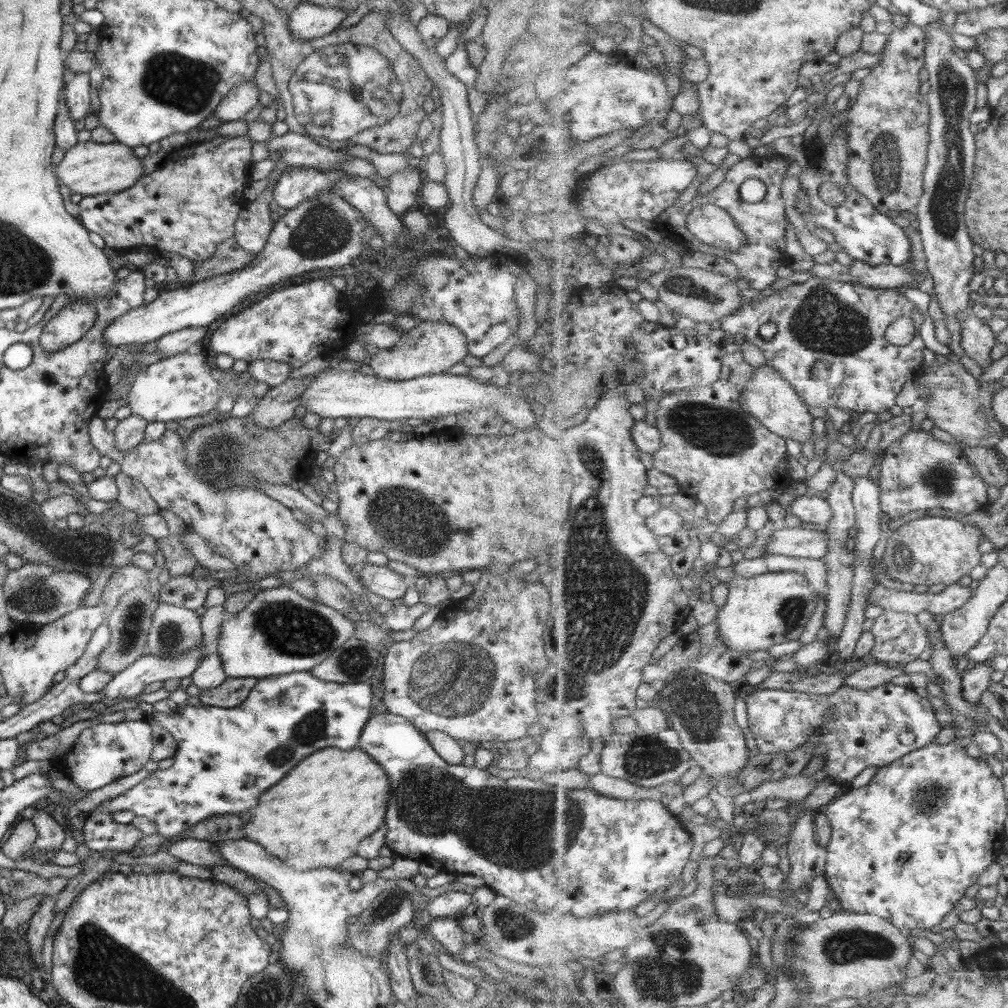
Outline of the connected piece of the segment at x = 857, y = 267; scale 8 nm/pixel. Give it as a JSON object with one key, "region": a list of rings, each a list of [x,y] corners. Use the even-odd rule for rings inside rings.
{"region":[[[853,260],[846,270],[851,280],[860,281],[869,287],[899,289],[915,282],[909,270],[905,270],[904,266],[893,264],[871,265],[861,260]]]}

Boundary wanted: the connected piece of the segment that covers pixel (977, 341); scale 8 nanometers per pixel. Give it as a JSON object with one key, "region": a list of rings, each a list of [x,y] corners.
{"region":[[[970,313],[961,322],[960,336],[960,346],[965,354],[977,361],[981,370],[986,371],[987,368],[991,368],[995,361],[993,350],[998,338],[995,337],[986,320]]]}

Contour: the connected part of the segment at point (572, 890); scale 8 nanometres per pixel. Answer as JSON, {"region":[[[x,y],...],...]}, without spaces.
{"region":[[[387,712],[369,717],[365,721],[360,735],[356,747],[363,750],[367,756],[371,756],[389,776],[389,794],[391,796],[382,824],[387,827],[384,846],[387,846],[394,856],[416,860],[419,864],[436,868],[441,873],[477,876],[483,880],[483,886],[491,889],[495,895],[505,896],[529,910],[540,913],[545,911],[574,913],[579,918],[633,910],[642,902],[655,899],[655,892],[658,888],[670,887],[673,882],[680,880],[681,874],[684,874],[683,869],[691,867],[693,836],[685,829],[677,816],[658,800],[619,800],[609,798],[607,795],[603,796],[591,788],[557,788],[545,784],[539,779],[527,777],[514,776],[506,780],[499,780],[499,777],[489,775],[485,769],[466,767],[462,764],[449,765],[431,749],[429,742],[424,738],[424,733],[413,728],[406,718]]]}

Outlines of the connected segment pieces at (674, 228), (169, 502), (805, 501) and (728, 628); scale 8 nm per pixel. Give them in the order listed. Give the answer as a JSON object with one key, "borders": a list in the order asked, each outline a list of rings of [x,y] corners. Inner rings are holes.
{"borders":[[[[777,155],[775,158],[763,157],[759,162],[755,162],[753,158],[747,157],[737,162],[730,168],[723,182],[708,194],[695,196],[688,204],[683,206],[672,205],[665,210],[661,217],[655,220],[657,228],[665,228],[669,234],[673,234],[674,241],[679,246],[688,248],[691,252],[704,252],[714,254],[715,256],[724,256],[738,268],[738,274],[748,281],[751,289],[765,290],[771,288],[775,283],[775,270],[779,266],[787,263],[787,210],[785,210],[785,200],[781,196],[781,184],[787,177],[787,170],[791,166],[791,160],[788,156]],[[755,178],[763,181],[767,186],[767,197],[762,202],[751,203],[743,200],[740,194],[743,182]],[[704,204],[715,204],[723,210],[727,210],[731,218],[736,220],[739,228],[746,234],[747,242],[738,250],[723,252],[722,249],[711,248],[705,244],[693,246],[690,230],[687,226],[688,215],[699,206]]],[[[97,415],[90,420],[88,433],[90,443],[101,456],[109,456],[112,462],[119,464],[120,472],[141,482],[159,509],[180,516],[181,520],[187,525],[187,529],[201,536],[205,544],[211,548],[213,554],[217,553],[233,562],[237,567],[238,574],[249,576],[249,574],[271,574],[275,570],[278,572],[295,570],[326,552],[327,537],[313,533],[306,523],[293,517],[290,508],[269,498],[261,490],[241,488],[240,486],[234,486],[229,490],[215,490],[210,484],[205,484],[197,478],[194,472],[191,472],[185,466],[183,439],[175,431],[165,429],[157,440],[146,443],[142,441],[137,446],[128,448],[123,452],[114,450],[104,420]]],[[[806,494],[797,497],[787,510],[797,516],[801,522],[808,522],[811,527],[824,528],[833,518],[833,509],[828,499]]],[[[775,571],[751,578],[735,576],[727,583],[727,600],[714,621],[721,640],[739,652],[767,651],[774,644],[800,641],[817,609],[817,593],[805,575]]]]}

